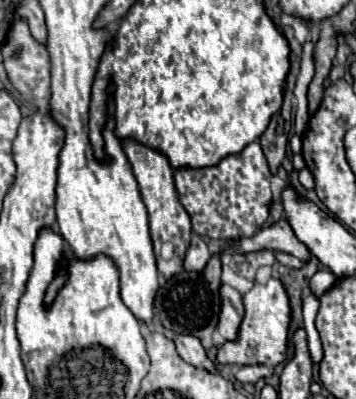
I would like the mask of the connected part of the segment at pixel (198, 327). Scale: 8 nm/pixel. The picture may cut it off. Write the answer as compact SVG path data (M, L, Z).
M213 256L209 264L201 272L181 272L175 278L171 278L155 298L155 314L167 316L169 328L173 328L173 334L193 334L201 340L205 350L213 348L211 334L217 326L219 316L219 286L221 286L221 262L219 256Z

